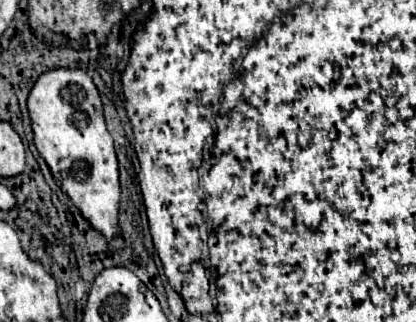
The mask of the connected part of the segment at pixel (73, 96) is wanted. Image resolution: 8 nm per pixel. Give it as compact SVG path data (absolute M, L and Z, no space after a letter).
M81 69L43 73L27 97L34 144L79 213L105 237L119 235L117 207L121 197L119 165L113 139L105 127L103 103L91 77Z

